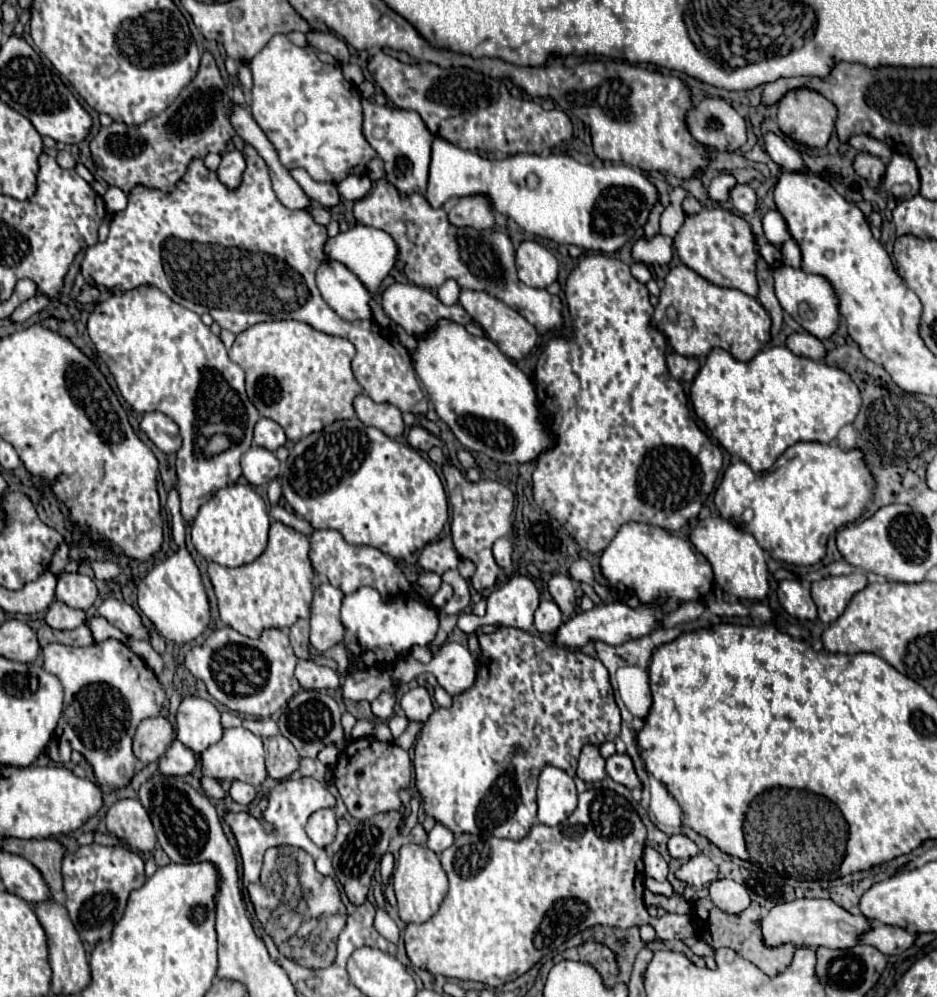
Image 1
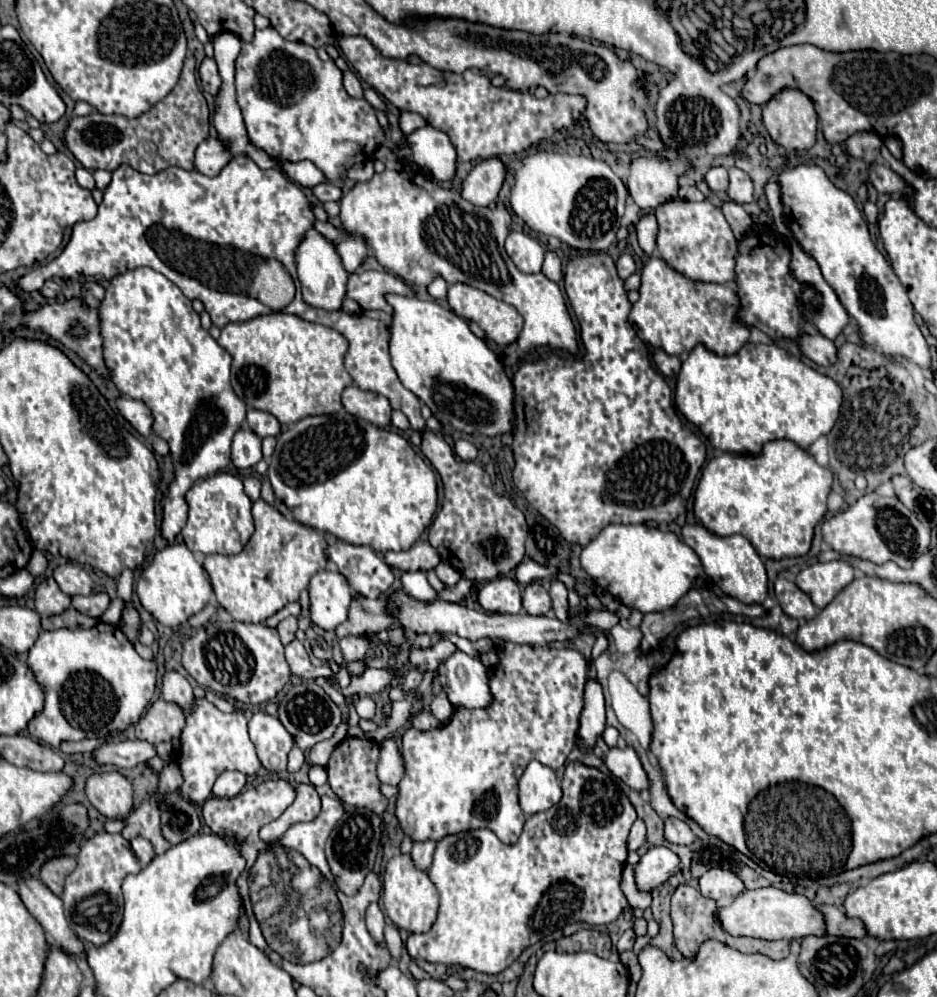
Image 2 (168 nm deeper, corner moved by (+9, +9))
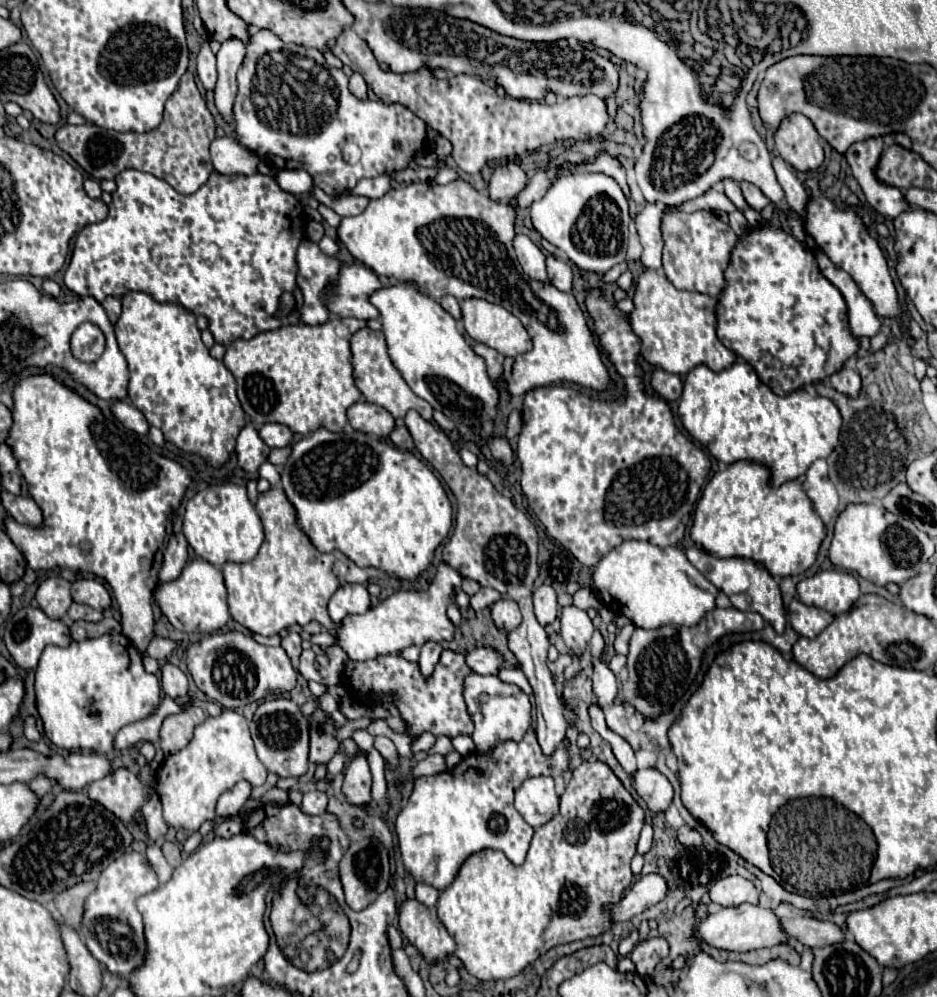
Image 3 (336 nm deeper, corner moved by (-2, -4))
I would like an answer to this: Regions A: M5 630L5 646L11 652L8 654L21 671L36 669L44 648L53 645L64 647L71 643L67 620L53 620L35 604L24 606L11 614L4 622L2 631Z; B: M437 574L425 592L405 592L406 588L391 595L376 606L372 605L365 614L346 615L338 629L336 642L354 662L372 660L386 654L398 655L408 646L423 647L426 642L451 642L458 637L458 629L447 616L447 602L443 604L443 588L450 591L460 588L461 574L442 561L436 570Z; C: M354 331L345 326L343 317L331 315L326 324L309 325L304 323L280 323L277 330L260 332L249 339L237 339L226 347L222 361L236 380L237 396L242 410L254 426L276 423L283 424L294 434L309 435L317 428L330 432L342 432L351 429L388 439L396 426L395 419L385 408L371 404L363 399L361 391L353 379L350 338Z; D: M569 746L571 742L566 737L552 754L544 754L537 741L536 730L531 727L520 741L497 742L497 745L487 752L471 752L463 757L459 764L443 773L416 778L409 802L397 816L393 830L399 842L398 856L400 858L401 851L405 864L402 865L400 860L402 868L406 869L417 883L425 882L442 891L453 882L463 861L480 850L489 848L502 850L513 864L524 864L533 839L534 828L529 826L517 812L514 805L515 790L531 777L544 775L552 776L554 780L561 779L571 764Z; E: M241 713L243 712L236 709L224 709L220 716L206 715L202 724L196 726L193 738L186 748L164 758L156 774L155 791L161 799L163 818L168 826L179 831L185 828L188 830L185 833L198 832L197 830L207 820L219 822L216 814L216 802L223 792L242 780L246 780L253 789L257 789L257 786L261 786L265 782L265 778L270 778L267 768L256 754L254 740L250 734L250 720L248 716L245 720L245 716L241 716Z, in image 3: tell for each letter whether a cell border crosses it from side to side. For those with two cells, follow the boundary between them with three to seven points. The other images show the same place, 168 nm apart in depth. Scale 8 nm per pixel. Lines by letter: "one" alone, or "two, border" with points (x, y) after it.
A: one
B: one
C: two, border (362, 398), (355, 401), (346, 410), (347, 426)
D: one
E: one

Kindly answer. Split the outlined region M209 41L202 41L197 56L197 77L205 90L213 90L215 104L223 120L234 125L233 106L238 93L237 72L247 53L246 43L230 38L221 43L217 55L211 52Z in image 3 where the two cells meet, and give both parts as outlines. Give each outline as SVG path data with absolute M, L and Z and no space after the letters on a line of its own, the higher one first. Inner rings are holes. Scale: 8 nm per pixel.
M230 38L221 43L216 55L218 79L214 100L217 110L229 125L234 125L233 106L238 93L237 72L246 53L246 43L237 38Z
M202 41L201 49L196 60L196 70L199 85L203 86L207 91L214 91L218 79L216 54L211 52L212 50L209 48L209 45L209 41Z

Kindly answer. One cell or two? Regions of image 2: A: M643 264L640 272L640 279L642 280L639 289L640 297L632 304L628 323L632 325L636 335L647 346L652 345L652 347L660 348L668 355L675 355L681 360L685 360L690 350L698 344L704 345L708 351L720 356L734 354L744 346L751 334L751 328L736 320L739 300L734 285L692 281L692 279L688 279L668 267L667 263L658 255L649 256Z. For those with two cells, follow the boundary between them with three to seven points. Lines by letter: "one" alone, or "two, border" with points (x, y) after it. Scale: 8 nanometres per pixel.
A: one

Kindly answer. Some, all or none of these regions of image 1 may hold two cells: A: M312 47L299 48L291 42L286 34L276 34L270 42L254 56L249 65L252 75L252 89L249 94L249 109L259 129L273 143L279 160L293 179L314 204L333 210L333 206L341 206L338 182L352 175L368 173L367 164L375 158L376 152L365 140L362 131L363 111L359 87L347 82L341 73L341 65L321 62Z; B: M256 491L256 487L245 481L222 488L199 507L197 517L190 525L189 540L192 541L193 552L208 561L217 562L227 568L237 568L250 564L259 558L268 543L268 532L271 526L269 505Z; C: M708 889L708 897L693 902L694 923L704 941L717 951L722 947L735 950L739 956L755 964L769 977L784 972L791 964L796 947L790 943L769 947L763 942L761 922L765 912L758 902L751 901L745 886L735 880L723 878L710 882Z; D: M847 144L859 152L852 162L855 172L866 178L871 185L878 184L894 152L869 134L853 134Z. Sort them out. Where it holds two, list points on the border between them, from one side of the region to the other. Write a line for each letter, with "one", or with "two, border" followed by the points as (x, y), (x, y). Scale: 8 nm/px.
A: two, border (290, 170), (294, 167), (302, 167), (318, 181), (333, 181), (337, 183)
B: one
C: two, border (708, 896), (727, 913), (737, 913), (748, 906), (751, 901)
D: two, border (859, 152), (873, 153), (885, 165)

